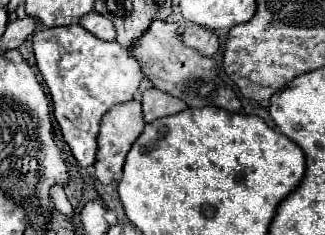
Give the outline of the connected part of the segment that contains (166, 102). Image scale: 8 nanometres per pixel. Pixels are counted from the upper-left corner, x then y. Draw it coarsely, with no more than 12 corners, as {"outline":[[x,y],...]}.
{"outline":[[153,87],[143,93],[147,123],[181,113],[183,101]]}

